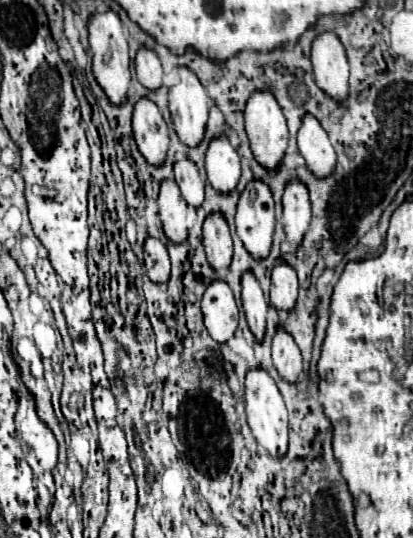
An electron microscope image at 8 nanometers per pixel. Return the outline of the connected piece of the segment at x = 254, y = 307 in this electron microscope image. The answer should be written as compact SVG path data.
M245 270L241 276L241 298L243 298L243 310L249 322L251 332L257 336L257 340L263 340L265 334L265 318L269 304L263 298L263 290L251 270Z

